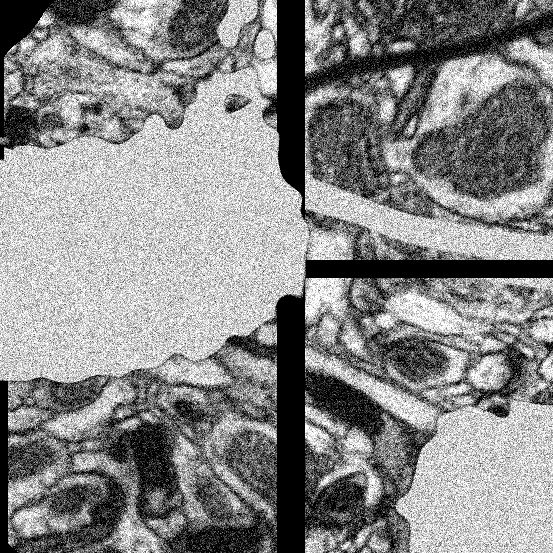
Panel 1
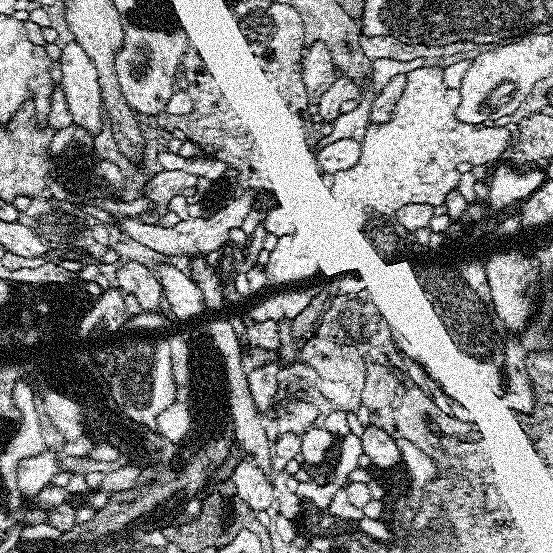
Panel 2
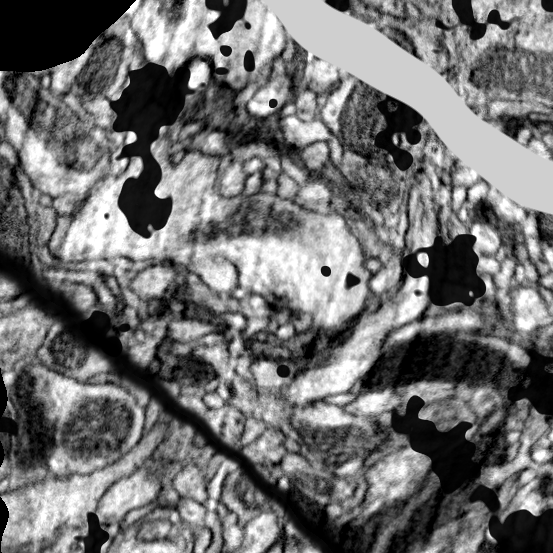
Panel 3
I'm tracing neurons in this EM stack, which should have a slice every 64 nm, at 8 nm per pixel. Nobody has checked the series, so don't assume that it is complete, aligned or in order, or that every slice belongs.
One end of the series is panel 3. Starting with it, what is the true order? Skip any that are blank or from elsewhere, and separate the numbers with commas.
3, 2, 1

